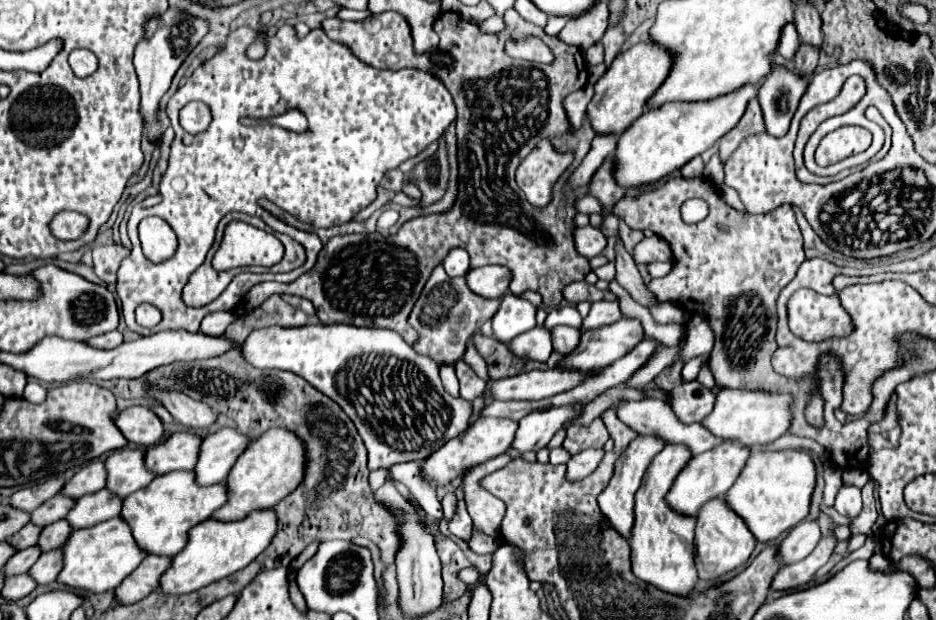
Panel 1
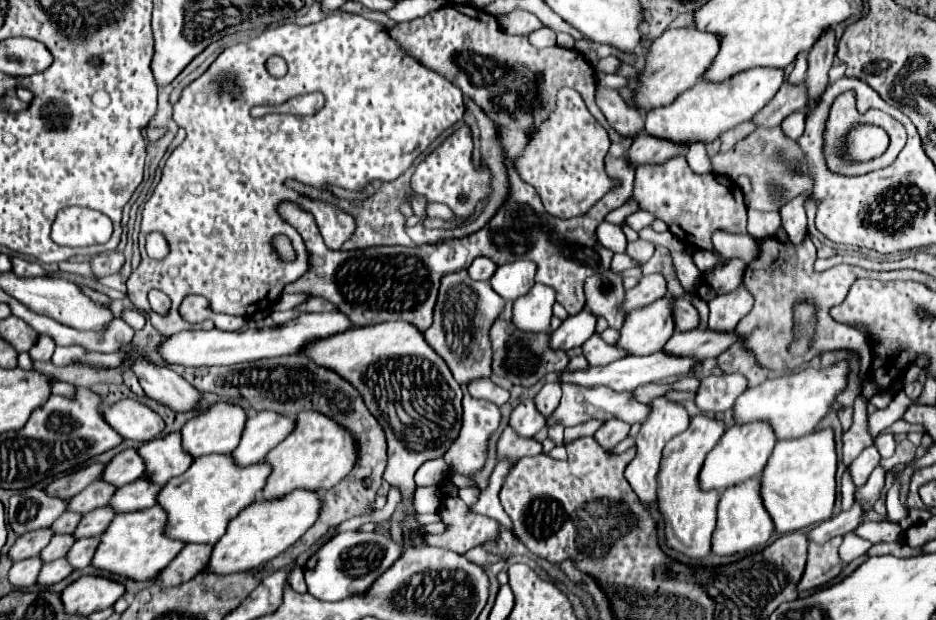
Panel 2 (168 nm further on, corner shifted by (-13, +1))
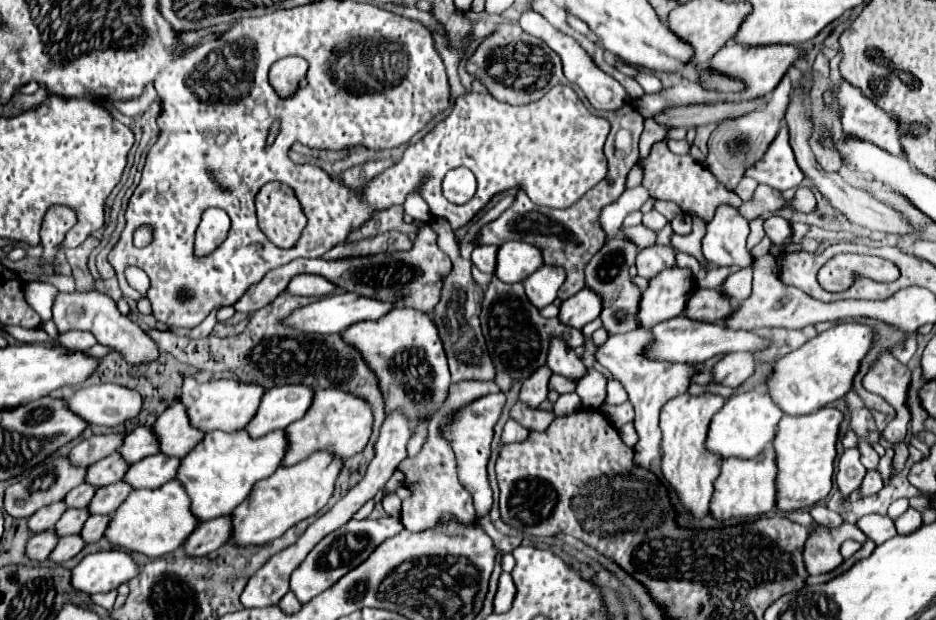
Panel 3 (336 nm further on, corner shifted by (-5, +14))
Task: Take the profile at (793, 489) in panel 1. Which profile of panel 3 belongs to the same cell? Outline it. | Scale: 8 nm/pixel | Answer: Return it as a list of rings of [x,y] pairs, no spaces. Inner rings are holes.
[[[822,408],[802,418],[784,416],[778,424],[774,448],[778,454],[778,508],[784,512],[808,510],[832,490],[836,440],[844,414],[836,408]]]

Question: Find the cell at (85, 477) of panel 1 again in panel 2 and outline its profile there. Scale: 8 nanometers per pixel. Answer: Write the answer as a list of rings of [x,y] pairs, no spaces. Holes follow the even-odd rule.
[[[126,449],[106,465],[102,479],[114,487],[122,487],[140,479],[142,475],[144,475],[144,463],[138,457],[136,449]]]

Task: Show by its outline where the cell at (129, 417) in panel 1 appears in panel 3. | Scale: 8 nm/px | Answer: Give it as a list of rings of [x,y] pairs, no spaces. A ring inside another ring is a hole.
[[[100,384],[78,388],[66,398],[66,406],[88,424],[114,428],[124,420],[138,416],[142,398],[136,390],[118,384]]]

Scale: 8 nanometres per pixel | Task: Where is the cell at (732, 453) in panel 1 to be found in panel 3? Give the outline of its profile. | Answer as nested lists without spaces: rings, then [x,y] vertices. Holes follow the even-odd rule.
[[[756,390],[750,392],[742,392],[732,396],[720,412],[714,414],[712,422],[710,422],[710,432],[708,432],[708,440],[706,446],[710,452],[720,454],[722,458],[754,458],[756,454],[760,454],[776,436],[776,426],[782,418],[782,410],[774,404],[774,400],[770,398],[770,394],[762,394]]]

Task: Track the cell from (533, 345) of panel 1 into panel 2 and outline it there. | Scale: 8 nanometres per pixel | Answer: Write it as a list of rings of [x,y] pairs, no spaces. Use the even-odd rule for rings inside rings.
[[[582,309],[578,315],[566,317],[562,325],[550,333],[550,347],[554,347],[556,351],[580,347],[594,331],[596,331],[596,317],[588,309]]]

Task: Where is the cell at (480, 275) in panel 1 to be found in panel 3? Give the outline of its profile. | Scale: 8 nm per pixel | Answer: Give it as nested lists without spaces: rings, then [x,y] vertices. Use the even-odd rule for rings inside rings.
[[[506,242],[498,250],[498,266],[496,276],[502,282],[520,282],[526,280],[532,272],[536,272],[544,264],[542,252],[528,242]]]

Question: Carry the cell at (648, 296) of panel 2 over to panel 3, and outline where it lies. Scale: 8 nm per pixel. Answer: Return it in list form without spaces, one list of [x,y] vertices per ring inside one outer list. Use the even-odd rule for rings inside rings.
[[[654,244],[650,248],[640,250],[636,258],[636,268],[644,278],[654,278],[658,272],[662,272],[664,268],[672,268],[674,264],[676,264],[676,248],[662,244]]]

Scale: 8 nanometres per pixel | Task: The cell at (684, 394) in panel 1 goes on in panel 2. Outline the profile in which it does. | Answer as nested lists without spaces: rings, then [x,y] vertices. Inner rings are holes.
[[[740,373],[710,375],[700,381],[694,403],[704,415],[716,415],[732,409],[734,401],[746,387],[748,387],[748,381]]]

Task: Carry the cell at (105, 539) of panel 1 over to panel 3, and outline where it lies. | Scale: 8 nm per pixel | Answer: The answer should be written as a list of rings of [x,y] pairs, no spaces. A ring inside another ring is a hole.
[[[174,480],[156,490],[132,490],[126,502],[112,514],[106,538],[122,550],[160,558],[178,550],[198,524],[200,520],[190,510],[190,496],[186,494],[182,482]]]

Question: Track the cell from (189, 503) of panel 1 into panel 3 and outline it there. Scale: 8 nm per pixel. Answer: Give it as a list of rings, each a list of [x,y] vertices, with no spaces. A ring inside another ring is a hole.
[[[214,430],[214,434],[206,434],[206,438],[188,456],[184,456],[182,466],[178,468],[178,480],[184,484],[192,500],[192,514],[202,522],[230,514],[250,494],[258,480],[276,472],[286,450],[286,430],[274,430],[260,438],[252,438],[246,430],[238,430],[234,434]]]

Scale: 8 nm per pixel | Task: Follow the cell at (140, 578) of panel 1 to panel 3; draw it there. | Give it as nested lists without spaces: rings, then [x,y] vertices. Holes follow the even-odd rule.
[[[230,514],[200,522],[200,526],[184,542],[188,556],[206,556],[230,542]]]

